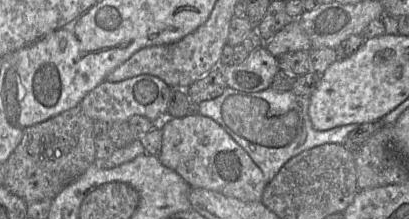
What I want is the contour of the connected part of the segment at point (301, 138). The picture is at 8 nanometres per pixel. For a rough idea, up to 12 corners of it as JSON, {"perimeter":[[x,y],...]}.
{"perimeter":[[227,87],[196,112],[270,182],[301,152],[359,124],[316,130],[310,97]]}

